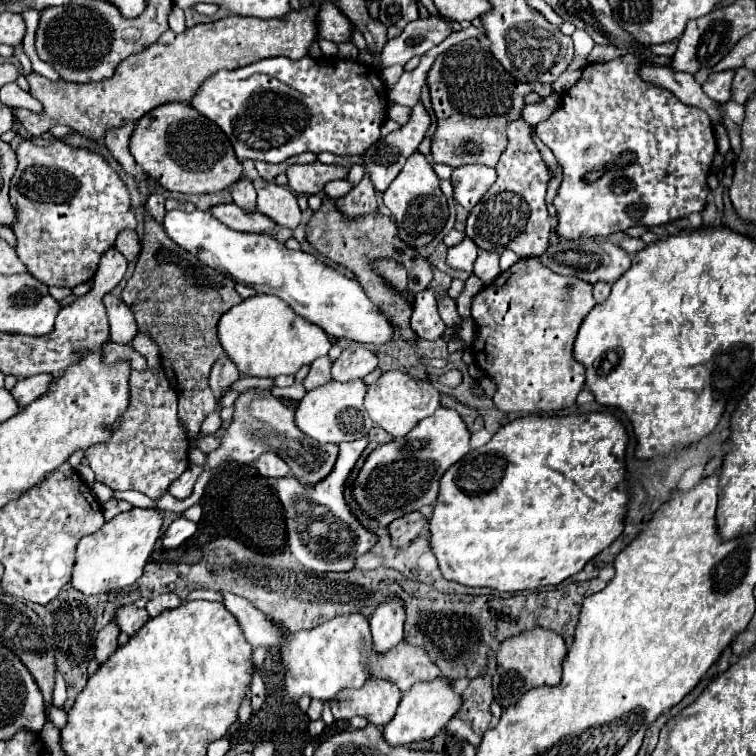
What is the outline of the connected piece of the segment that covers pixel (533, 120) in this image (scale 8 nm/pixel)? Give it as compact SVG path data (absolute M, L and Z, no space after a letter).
M552 94L548 98L544 98L540 104L526 104L524 110L522 110L522 120L534 128L538 122L550 118L550 114L558 108L558 104L560 104L558 94Z

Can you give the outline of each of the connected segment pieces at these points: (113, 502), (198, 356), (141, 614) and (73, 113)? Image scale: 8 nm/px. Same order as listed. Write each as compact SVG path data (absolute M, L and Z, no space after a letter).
M110 498L108 502L102 504L102 514L104 514L104 520L110 520L114 518L118 512L124 512L124 510L130 510L132 504L124 502L124 500L116 500L116 498Z
M144 212L144 238L140 244L142 250L134 274L122 290L122 300L132 308L140 332L158 342L162 370L178 394L178 418L190 440L194 440L204 418L216 410L216 396L210 390L208 376L214 360L222 354L216 332L218 320L242 298L234 290L234 280L212 268L202 268L194 256L182 252L162 232L162 226L148 212Z
M124 604L122 608L118 608L114 612L114 618L112 618L112 622L120 628L120 632L124 632L128 636L134 636L148 620L150 620L148 612L134 604Z
M304 6L298 12L292 10L282 18L268 20L226 16L222 20L196 24L182 34L172 30L164 32L162 38L158 38L152 46L120 62L114 76L108 80L88 84L66 80L52 82L36 72L30 72L30 94L42 102L44 110L12 110L32 138L40 138L56 124L66 124L84 138L104 144L104 134L108 128L120 128L122 124L140 120L144 114L164 102L188 102L198 92L202 82L218 70L236 70L272 56L300 60L308 54L312 40L316 40L316 6Z

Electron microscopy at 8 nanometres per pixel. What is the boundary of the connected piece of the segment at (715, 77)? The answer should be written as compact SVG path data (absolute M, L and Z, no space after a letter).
M726 70L726 72L712 72L706 82L702 84L704 92L716 100L716 102L728 102L730 100L730 84L732 84L734 72Z

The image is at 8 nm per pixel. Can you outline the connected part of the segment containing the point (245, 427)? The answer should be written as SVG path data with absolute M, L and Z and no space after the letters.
M252 388L252 390L238 394L238 398L234 402L232 424L220 436L220 446L206 456L204 464L190 462L186 472L182 472L182 476L170 484L168 492L176 498L188 498L192 494L192 488L194 488L198 476L206 468L210 468L210 474L216 474L230 462L250 464L262 452L278 454L290 466L294 476L300 476L300 480L306 480L306 482L316 482L316 480L322 480L322 476L326 476L326 472L330 472L330 468L334 468L334 460L338 456L338 446L318 444L316 440L310 440L306 434L298 432L298 426L294 424L294 412L288 406L284 406L284 402L280 398L276 398L270 390Z

